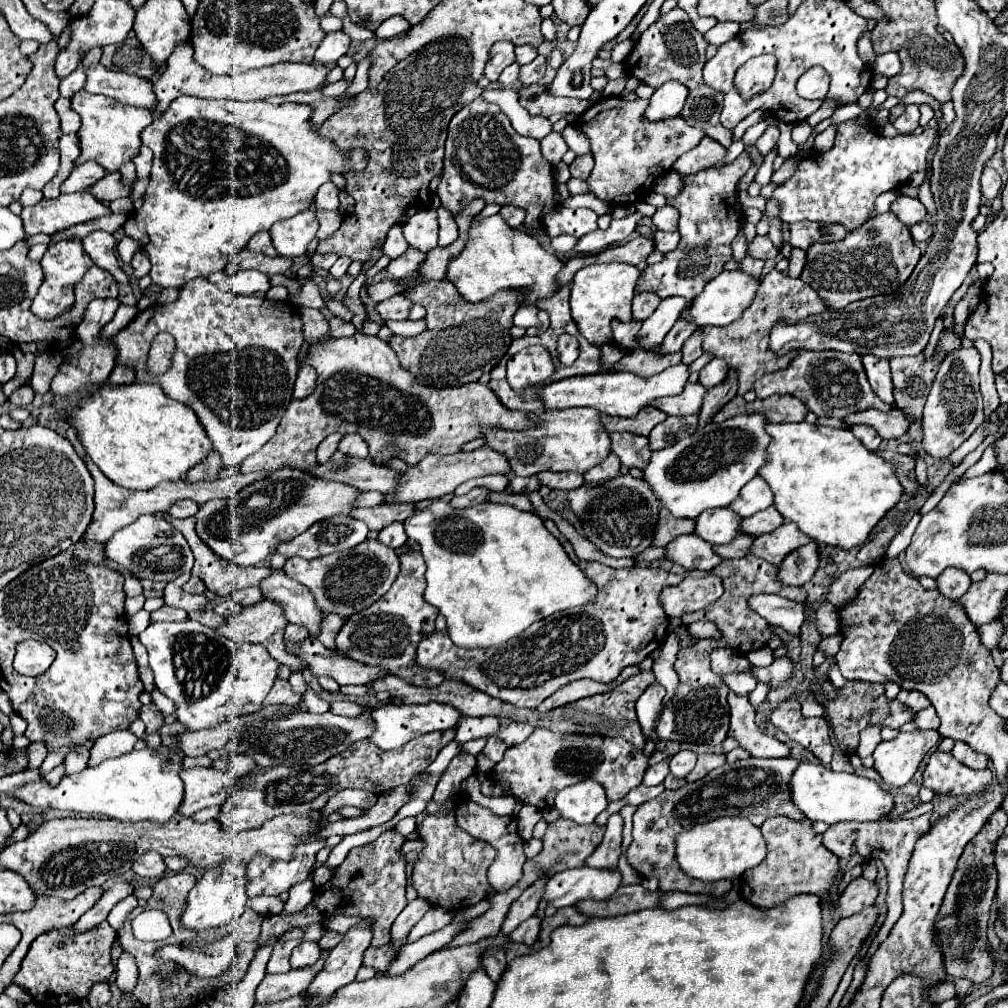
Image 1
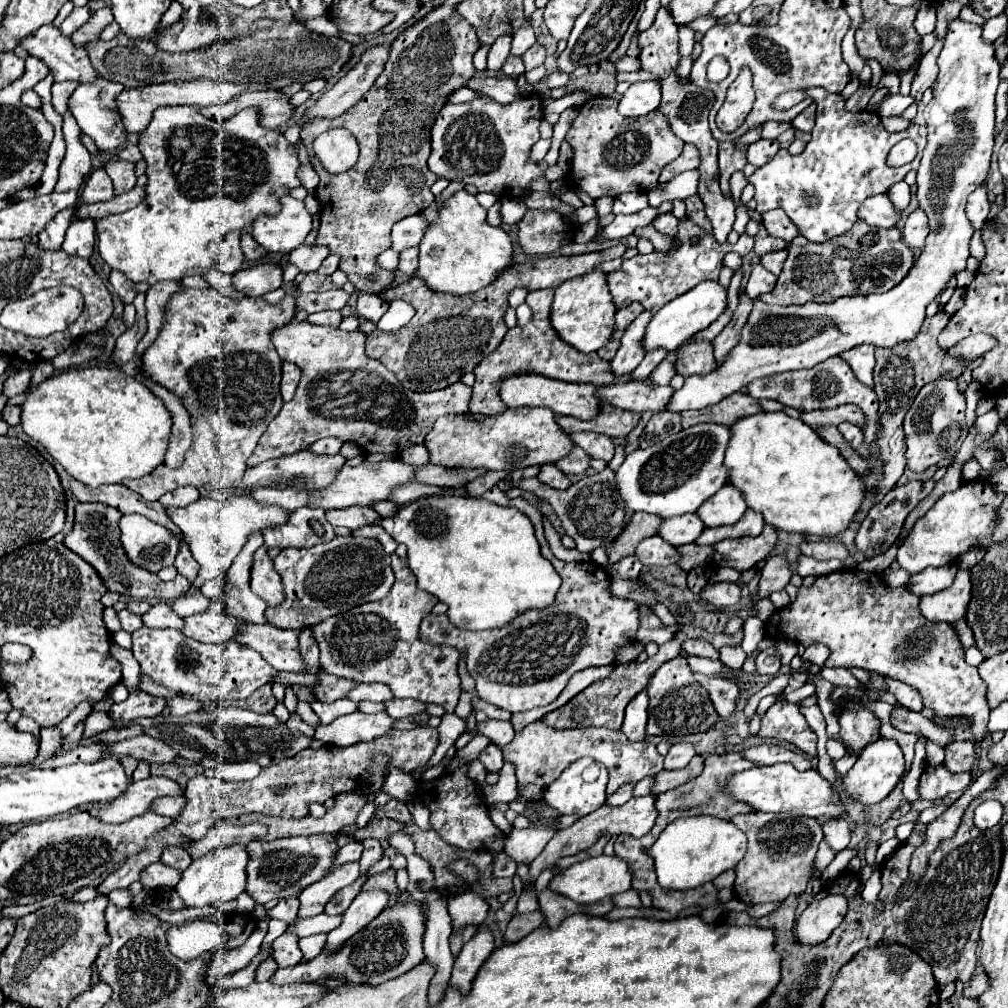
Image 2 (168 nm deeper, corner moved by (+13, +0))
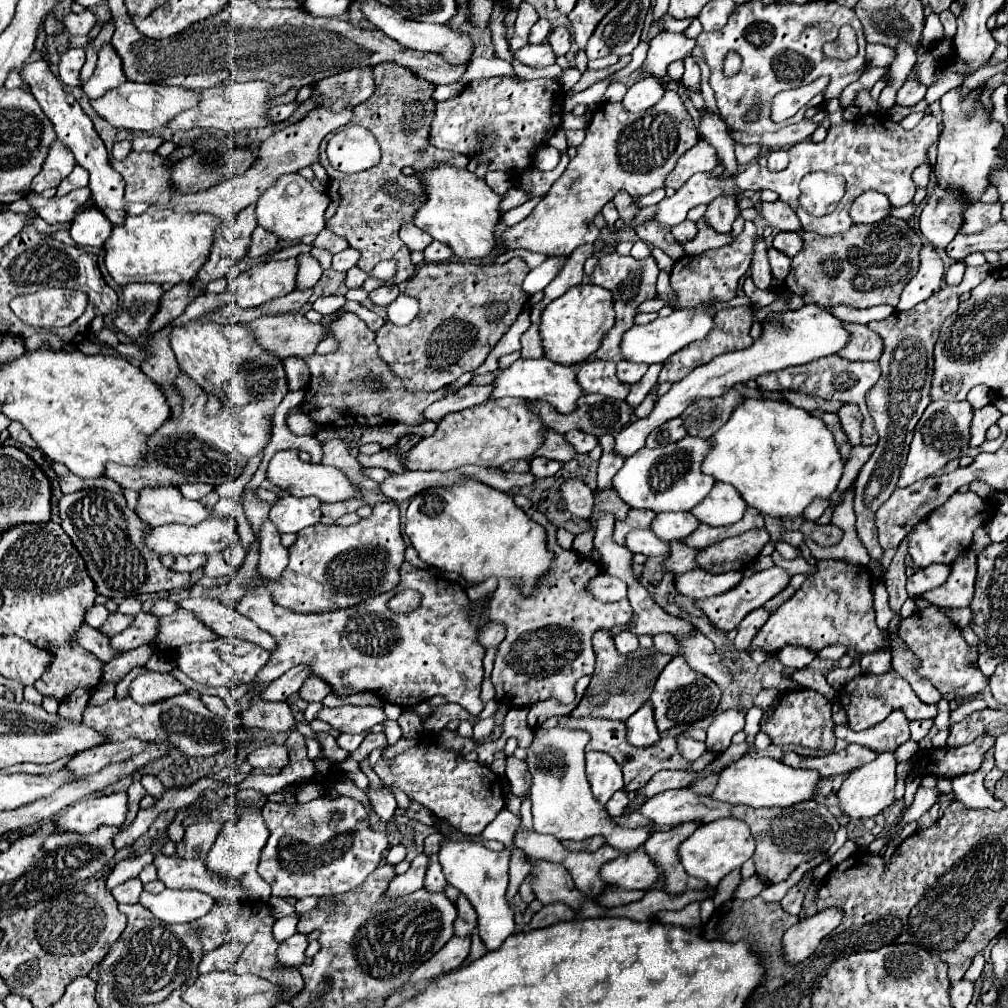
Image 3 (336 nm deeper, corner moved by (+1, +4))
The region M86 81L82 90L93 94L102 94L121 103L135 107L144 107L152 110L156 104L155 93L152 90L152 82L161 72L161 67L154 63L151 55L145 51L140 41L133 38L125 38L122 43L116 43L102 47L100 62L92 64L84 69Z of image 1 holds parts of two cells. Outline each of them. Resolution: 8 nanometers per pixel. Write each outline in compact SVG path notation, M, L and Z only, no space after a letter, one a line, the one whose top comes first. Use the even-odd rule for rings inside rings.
M136 37L102 47L100 62L108 70L136 75L136 78L147 79L147 82L154 82L161 72L161 67L154 63Z
M101 62L84 69L86 81L82 90L93 94L102 94L121 103L152 110L156 104L152 82L136 78L136 75L120 74L106 69Z

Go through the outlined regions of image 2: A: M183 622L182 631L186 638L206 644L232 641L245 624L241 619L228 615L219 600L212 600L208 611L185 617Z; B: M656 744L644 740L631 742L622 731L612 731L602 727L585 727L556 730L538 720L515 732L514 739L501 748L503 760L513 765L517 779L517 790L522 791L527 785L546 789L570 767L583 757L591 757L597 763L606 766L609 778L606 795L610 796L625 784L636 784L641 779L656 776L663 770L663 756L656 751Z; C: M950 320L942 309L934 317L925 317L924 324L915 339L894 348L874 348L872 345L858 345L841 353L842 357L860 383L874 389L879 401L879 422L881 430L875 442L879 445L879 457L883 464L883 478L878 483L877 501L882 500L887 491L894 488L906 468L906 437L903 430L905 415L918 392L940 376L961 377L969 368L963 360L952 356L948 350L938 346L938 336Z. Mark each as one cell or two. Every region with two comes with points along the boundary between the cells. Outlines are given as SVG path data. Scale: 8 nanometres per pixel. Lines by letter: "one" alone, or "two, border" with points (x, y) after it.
A: one
B: one
C: two, border (875, 348), (872, 372), (873, 388)

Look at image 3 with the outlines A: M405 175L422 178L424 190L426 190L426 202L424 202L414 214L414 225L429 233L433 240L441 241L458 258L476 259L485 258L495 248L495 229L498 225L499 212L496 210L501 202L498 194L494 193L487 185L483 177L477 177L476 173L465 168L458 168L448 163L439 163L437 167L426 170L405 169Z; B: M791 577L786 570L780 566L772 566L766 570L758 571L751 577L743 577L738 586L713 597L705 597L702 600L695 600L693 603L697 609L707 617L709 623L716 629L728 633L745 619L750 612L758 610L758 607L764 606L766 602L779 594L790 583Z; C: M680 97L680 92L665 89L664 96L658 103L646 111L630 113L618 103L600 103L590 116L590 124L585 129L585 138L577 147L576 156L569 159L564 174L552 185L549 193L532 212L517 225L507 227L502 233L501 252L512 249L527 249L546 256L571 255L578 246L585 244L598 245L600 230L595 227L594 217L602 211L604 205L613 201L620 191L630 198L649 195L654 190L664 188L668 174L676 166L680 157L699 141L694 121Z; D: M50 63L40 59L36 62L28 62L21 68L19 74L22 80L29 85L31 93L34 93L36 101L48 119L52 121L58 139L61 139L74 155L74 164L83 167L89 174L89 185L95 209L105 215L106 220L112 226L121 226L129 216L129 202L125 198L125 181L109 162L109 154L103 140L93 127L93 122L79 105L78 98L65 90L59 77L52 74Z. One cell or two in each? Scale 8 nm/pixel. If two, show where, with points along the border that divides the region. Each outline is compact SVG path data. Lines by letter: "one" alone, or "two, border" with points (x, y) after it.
A: one
B: one
C: one
D: one

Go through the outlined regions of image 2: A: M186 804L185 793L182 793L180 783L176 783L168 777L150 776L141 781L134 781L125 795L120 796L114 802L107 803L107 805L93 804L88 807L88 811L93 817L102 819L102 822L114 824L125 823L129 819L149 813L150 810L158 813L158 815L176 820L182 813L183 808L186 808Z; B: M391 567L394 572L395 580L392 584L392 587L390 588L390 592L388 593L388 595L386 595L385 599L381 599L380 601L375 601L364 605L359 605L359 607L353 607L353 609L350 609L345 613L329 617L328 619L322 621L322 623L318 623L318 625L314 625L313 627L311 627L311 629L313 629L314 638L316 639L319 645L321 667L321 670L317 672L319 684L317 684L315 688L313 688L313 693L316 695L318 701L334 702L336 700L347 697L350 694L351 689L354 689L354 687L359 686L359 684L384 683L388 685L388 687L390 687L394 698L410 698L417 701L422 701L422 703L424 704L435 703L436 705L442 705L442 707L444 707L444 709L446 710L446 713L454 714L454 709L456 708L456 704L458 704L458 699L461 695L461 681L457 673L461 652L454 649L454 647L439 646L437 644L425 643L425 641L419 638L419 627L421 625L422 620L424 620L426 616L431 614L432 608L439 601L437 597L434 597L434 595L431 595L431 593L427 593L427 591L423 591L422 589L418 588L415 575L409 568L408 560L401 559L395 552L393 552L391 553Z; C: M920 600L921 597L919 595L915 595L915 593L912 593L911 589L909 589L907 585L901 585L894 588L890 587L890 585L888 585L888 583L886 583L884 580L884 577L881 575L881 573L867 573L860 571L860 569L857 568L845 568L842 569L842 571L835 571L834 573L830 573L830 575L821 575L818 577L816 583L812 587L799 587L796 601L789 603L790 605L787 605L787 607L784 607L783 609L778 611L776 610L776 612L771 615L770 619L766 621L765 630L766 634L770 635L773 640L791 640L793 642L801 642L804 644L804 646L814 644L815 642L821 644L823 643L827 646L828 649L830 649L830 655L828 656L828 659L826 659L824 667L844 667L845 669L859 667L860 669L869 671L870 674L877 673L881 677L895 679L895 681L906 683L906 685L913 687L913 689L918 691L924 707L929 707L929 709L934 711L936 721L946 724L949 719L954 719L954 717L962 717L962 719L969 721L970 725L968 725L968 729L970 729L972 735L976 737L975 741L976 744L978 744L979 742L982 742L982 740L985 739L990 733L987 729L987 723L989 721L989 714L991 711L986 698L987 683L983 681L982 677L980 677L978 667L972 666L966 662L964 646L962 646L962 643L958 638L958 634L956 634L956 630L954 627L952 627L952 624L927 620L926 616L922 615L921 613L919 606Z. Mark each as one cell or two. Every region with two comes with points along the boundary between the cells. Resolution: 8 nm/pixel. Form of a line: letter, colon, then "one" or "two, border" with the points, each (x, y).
A: two, border (184, 796), (180, 794), (156, 798), (151, 803), (151, 809)
B: two, border (320, 671), (324, 670), (339, 677), (350, 678), (359, 683)
C: one

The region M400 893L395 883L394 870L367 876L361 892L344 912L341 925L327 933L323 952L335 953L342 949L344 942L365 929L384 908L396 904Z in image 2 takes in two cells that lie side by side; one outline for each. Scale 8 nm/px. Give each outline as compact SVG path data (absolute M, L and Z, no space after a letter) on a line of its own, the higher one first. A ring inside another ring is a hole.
M390 869L371 877L367 876L366 882L362 884L361 892L374 890L384 891L389 895L387 907L391 907L396 904L396 901L400 898L401 891L395 883L395 871Z
M363 891L348 906L344 912L341 925L327 933L327 940L323 952L335 953L342 949L344 942L348 942L362 929L365 929L375 917L387 907L389 895L384 891Z

